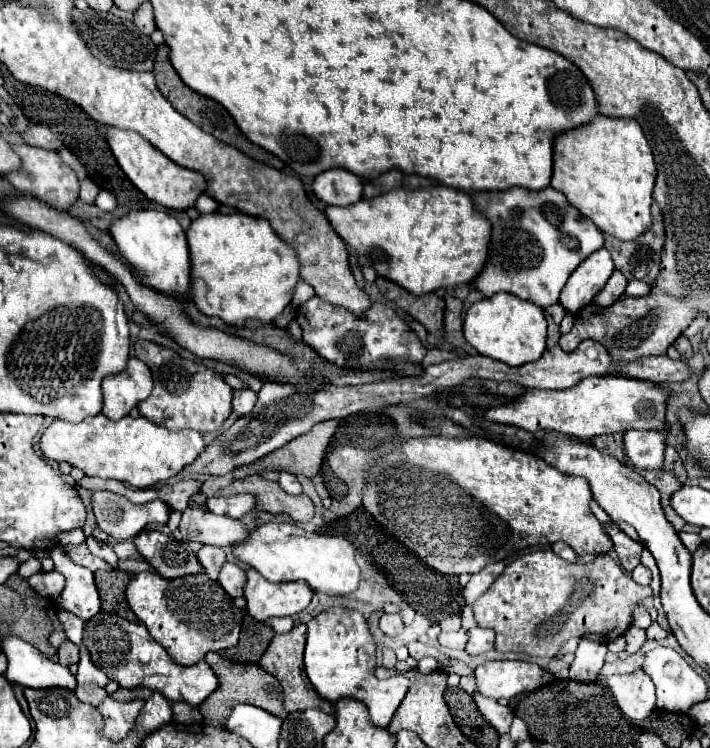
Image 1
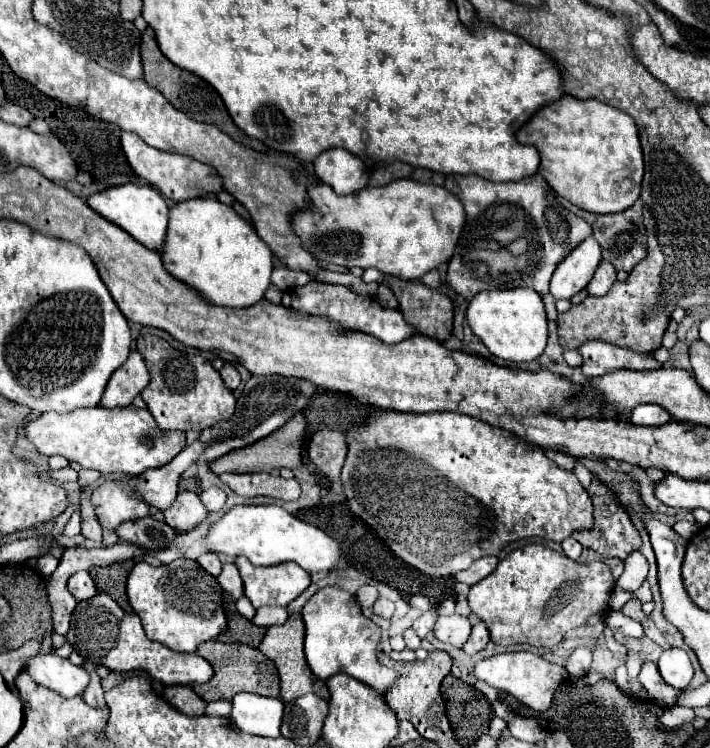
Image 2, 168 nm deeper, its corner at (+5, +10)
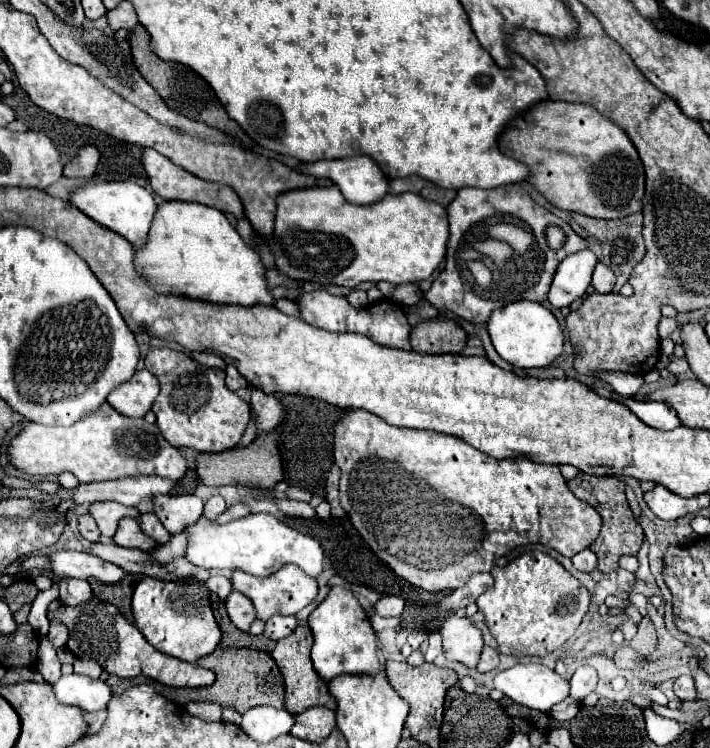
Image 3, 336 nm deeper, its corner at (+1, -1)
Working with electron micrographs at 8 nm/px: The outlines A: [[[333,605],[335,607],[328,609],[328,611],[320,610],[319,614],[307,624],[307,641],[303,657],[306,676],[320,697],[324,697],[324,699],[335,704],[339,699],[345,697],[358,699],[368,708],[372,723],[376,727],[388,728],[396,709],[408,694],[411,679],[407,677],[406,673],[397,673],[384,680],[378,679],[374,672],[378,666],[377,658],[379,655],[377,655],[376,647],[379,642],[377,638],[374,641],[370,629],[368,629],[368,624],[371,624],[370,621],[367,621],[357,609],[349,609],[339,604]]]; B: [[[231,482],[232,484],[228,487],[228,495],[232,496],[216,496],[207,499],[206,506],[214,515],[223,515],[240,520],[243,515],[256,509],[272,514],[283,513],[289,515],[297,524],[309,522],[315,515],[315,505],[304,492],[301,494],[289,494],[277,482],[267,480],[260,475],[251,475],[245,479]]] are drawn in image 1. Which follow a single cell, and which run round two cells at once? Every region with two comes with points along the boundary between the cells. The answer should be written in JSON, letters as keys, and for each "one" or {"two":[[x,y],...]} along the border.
{"A":"one","B":{"two":[[232,495],[243,492],[252,493],[255,496],[256,508]]}}

